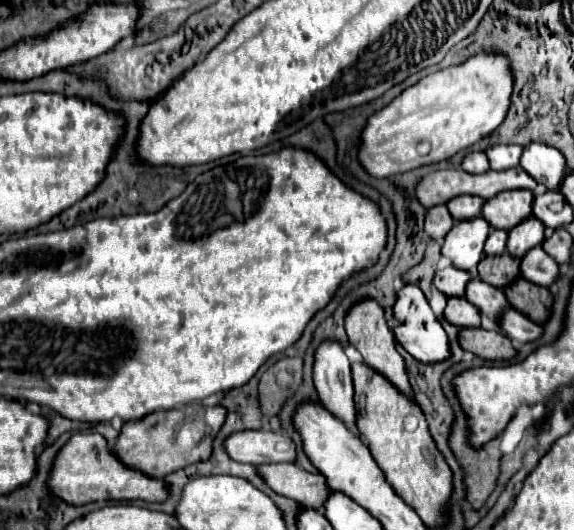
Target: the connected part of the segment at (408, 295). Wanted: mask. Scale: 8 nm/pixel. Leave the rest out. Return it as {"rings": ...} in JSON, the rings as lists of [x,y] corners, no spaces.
{"rings":[[[405,284],[399,292],[397,292],[397,300],[393,304],[393,316],[399,320],[399,326],[393,330],[397,342],[419,362],[433,362],[433,360],[445,360],[449,358],[449,342],[447,342],[447,334],[441,326],[441,322],[437,320],[437,316],[433,314],[427,298],[423,296],[421,288],[417,288],[415,284]]]}

